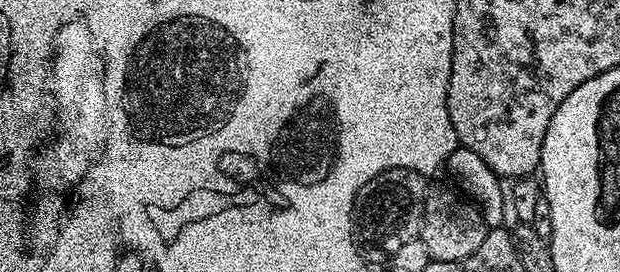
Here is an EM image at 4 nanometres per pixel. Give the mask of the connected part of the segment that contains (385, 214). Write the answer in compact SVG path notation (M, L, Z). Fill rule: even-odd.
M391 168L363 184L357 193L355 203L355 222L359 234L373 246L386 250L386 255L393 253L407 240L418 237L421 220L421 206L425 203L426 179L419 172L407 168Z

